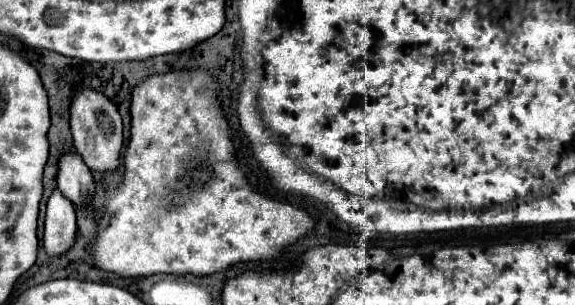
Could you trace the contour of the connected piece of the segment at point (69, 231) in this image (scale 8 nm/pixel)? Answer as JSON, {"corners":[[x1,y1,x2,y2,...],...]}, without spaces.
{"corners":[[55,188,55,192,47,200,47,212,45,212,45,232,43,232,45,250,51,254,65,252,75,240,75,232,77,232,75,208]]}

